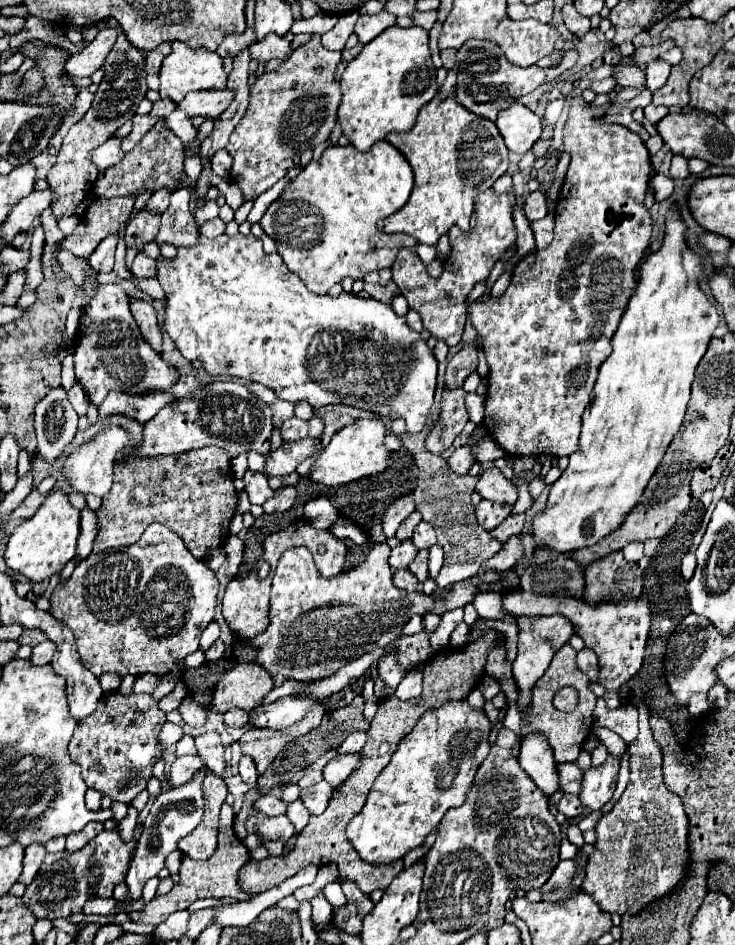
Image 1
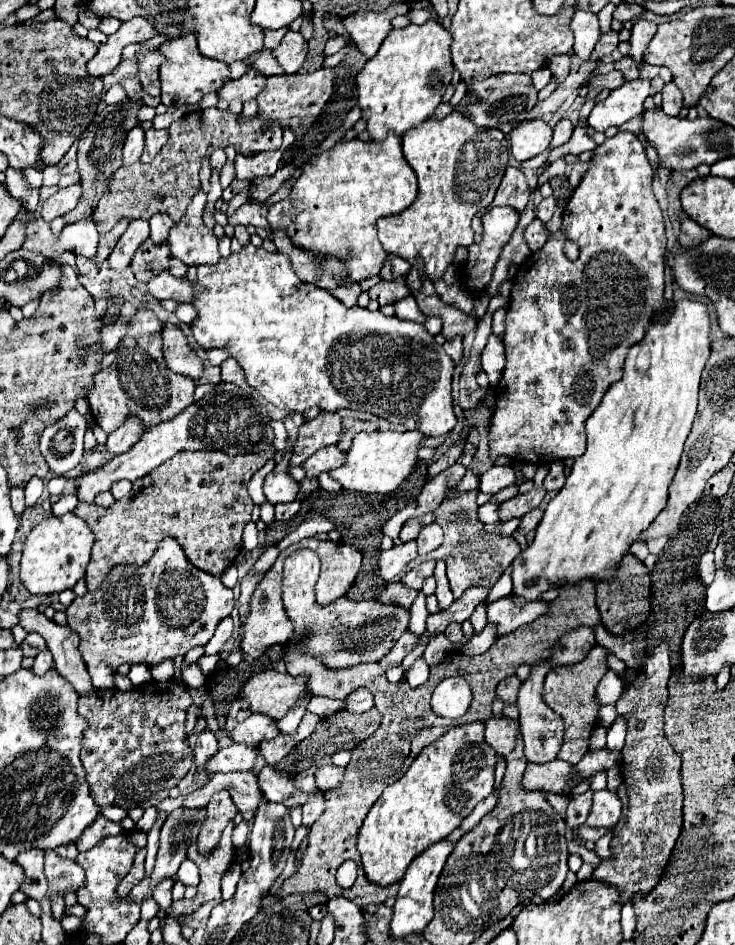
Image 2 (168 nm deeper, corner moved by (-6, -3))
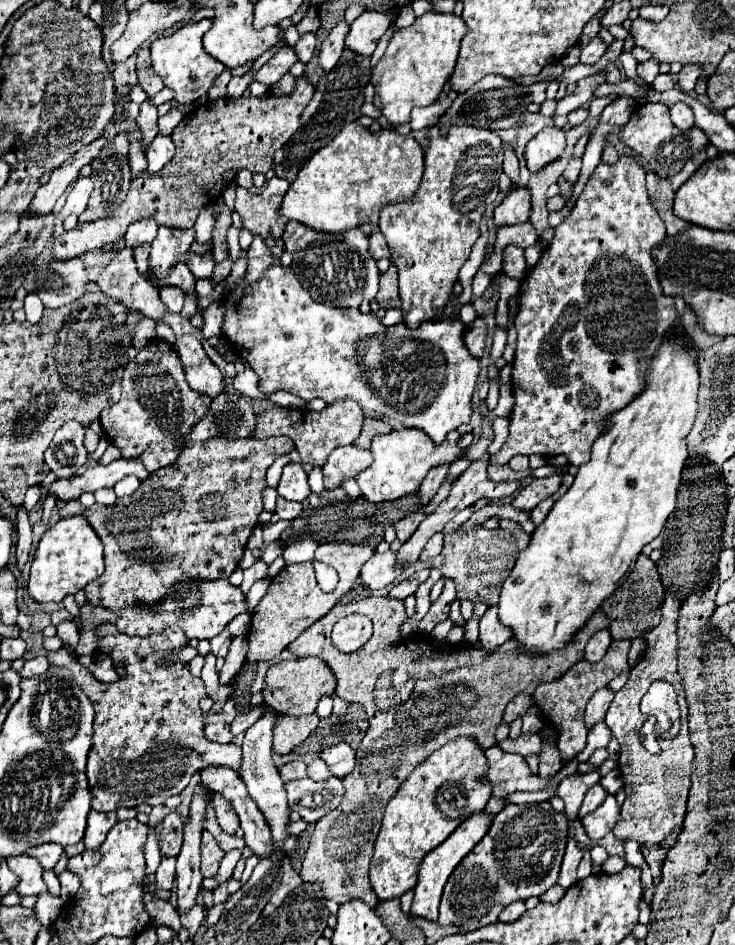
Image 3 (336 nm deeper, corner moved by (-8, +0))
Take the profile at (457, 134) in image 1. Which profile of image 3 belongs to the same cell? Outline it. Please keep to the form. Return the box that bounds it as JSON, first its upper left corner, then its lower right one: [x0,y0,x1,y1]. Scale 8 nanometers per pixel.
[379,127,503,329]

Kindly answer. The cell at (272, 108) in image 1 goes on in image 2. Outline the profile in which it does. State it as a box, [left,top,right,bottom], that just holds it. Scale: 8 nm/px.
[257,68,333,140]

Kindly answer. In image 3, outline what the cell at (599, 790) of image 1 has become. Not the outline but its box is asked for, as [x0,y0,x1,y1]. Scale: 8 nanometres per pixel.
[581,795,619,841]

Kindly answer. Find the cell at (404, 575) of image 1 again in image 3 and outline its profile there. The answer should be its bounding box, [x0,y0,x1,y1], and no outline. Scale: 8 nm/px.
[287,597,609,907]

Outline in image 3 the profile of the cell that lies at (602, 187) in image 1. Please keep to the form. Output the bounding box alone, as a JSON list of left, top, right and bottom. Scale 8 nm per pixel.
[491,157,677,467]

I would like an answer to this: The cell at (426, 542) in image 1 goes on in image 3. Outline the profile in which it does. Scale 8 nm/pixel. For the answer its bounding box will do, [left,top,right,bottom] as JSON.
[421,533,443,561]

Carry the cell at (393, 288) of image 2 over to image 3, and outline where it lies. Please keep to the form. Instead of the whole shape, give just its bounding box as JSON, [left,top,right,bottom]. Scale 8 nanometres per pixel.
[377,265,399,309]

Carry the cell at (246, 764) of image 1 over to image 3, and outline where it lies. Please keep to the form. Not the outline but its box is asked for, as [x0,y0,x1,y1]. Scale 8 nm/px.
[285,777,343,823]

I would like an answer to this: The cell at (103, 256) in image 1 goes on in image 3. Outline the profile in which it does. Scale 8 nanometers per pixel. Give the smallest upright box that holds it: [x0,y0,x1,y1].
[125,219,159,249]

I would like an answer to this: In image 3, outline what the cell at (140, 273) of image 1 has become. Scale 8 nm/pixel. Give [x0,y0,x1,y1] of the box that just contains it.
[161,287,185,313]

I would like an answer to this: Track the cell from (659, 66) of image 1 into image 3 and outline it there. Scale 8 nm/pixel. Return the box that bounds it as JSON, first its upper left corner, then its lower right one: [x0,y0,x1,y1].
[669,103,695,131]

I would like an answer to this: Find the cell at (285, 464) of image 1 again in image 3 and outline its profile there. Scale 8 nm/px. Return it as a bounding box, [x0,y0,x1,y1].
[323,445,371,489]

